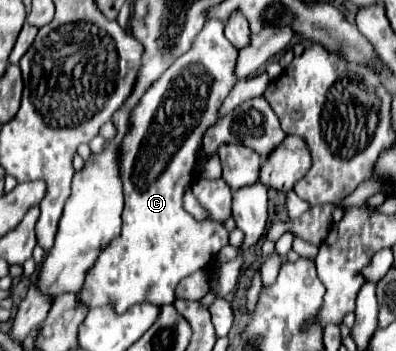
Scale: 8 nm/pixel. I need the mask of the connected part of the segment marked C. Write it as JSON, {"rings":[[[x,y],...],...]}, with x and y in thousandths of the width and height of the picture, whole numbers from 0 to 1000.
{"rings":[[[533,54],[518,66],[513,88],[497,100],[487,134],[457,157],[356,276],[336,322],[326,328],[326,379],[301,413],[301,504],[311,521],[316,595],[311,647],[301,675],[290,675],[250,726],[245,749],[215,789],[194,852],[220,880],[280,869],[290,892],[316,892],[331,869],[376,858],[391,869],[427,869],[442,858],[442,818],[462,789],[523,761],[533,732],[543,738],[553,709],[578,692],[573,652],[548,630],[492,630],[462,595],[462,556],[472,533],[497,510],[492,459],[503,447],[503,419],[518,368],[553,339],[553,305],[598,236],[588,208],[598,185],[598,140],[563,100],[563,66]]]}

